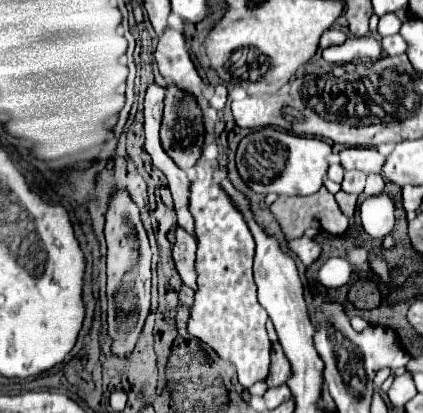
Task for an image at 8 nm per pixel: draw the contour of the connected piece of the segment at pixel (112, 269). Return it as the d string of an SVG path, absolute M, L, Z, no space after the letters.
M116 188L108 202L106 212L106 244L108 244L108 334L112 336L114 356L128 356L142 332L144 320L150 310L150 244L140 220L140 210L126 188Z

